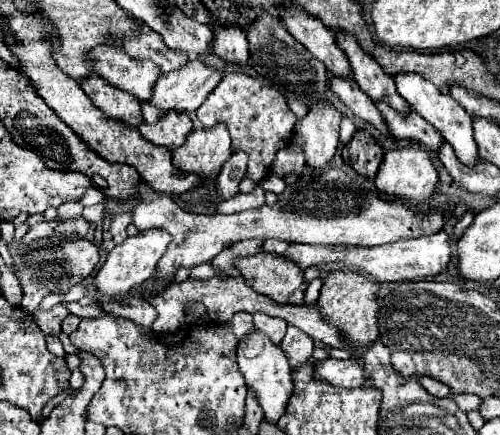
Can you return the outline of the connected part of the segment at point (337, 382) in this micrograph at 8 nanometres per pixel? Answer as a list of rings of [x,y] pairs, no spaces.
[[[323,359],[313,363],[313,377],[335,387],[361,387],[365,383],[363,365],[355,359]]]

